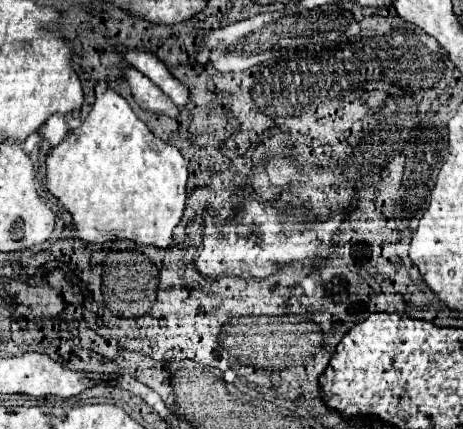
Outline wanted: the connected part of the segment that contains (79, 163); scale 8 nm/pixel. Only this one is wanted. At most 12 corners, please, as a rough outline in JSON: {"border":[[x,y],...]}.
{"border":[[106,82],[46,160],[86,244],[166,248],[188,162]]}

